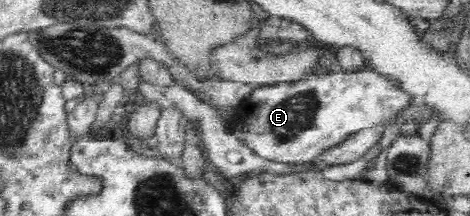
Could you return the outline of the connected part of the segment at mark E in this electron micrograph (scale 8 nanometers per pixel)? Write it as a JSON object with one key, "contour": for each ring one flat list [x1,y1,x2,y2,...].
{"contour":[[366,63,366,69,360,71,360,73,344,73,343,71,336,69,332,73,325,75,324,77,320,77,320,78,310,78,310,79,304,79,304,81,294,81,290,83,284,82,284,83,278,83,276,85,264,85,264,86,254,87,254,91,250,93,249,97,244,102,242,102,240,106,236,108,236,115,232,121,232,133,241,141,241,143,245,145,245,147,250,148,257,156,263,157,264,159,267,159,268,161,276,162,276,163,287,163,287,164,314,163,314,161,318,161,318,159,320,159,320,157,322,157,322,155,324,155,324,153,326,153,328,149,332,149,332,147,336,147,336,145,340,145,342,141,348,139,348,136,351,136,353,133,356,133,357,131,360,131,361,129,368,129,369,127,374,127,377,125,384,125,384,124,392,125,392,123,394,123,394,119,397,113,402,108,405,108,406,106,408,106,410,103,412,103,412,99,409,99,409,95,407,95,407,93,404,93,403,91,401,91,401,89,397,87,397,85,393,83,393,81,389,81,389,79,385,79,383,75,380,75,379,73,372,71,369,67,367,67,367,63]]}

